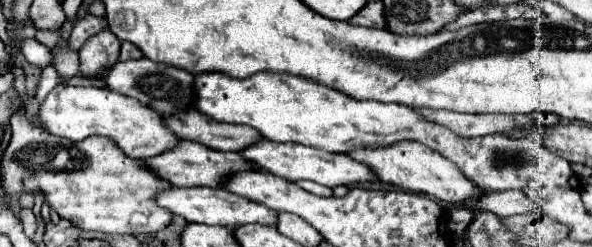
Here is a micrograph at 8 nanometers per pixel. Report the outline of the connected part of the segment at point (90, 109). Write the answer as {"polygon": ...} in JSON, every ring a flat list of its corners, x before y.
{"polygon":[[57,85,41,103,39,119,45,123,49,133,67,137,71,141,83,141,91,135,111,137,123,149,123,153,133,159,155,157,165,149,173,149,173,145,179,141,179,137,173,135,165,125,163,115,153,113,153,109,133,101,133,97,121,97,121,93,99,87]]}

